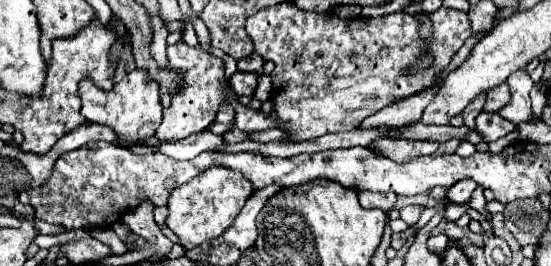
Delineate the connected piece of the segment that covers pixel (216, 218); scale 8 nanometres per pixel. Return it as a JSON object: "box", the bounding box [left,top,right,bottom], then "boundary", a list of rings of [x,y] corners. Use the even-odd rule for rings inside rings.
{"box":[166,165,254,249],"boundary":[[[212,165],[200,175],[196,175],[190,183],[180,185],[172,191],[168,199],[168,219],[166,225],[178,235],[184,249],[192,249],[208,239],[220,237],[236,219],[246,199],[254,193],[252,185],[238,173],[228,167]]]}

